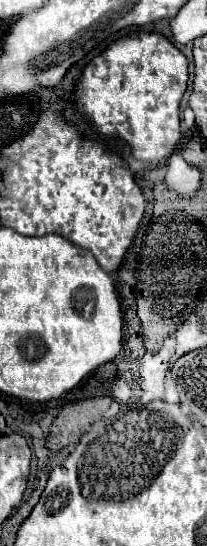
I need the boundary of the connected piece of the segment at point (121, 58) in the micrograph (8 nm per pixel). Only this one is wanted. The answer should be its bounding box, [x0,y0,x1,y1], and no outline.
[76,32,188,164]

